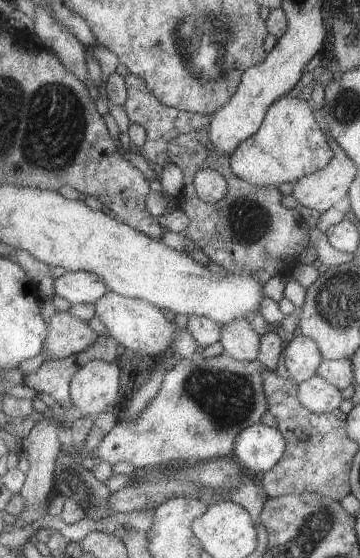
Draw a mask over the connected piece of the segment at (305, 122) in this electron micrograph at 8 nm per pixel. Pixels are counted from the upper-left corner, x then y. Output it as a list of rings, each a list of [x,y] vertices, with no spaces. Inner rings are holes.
[[[286,94],[265,110],[260,128],[236,145],[229,154],[228,163],[234,176],[250,184],[259,187],[278,186],[324,168],[333,155],[327,137],[326,133],[320,131],[306,101],[289,98]]]

